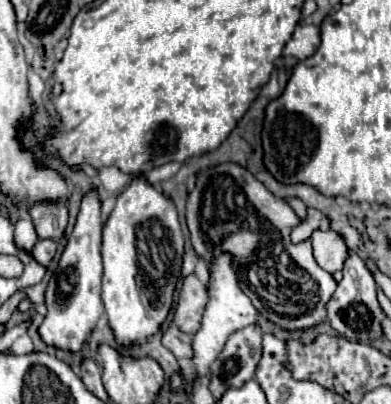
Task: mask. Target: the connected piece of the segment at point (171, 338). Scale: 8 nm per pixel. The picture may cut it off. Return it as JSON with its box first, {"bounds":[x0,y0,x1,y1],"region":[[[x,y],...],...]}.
{"bounds":[162,324,192,358],"region":[[[170,324],[162,336],[162,344],[176,356],[176,358],[190,358],[192,356],[192,336],[184,334],[178,326]]]}

